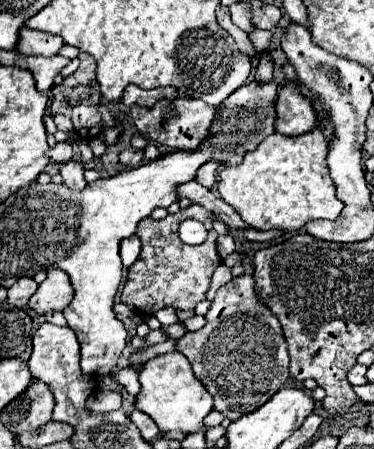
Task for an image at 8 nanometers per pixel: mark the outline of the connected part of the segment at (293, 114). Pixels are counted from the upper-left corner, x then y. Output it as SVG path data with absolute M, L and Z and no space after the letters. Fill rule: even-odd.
M287 81L281 85L275 99L275 113L275 129L283 135L303 135L317 125L313 105L297 89L295 81Z

